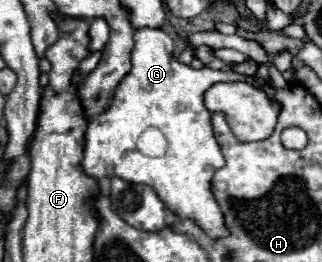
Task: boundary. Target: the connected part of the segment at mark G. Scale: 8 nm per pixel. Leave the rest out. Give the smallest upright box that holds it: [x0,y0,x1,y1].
[82,28,252,238]

